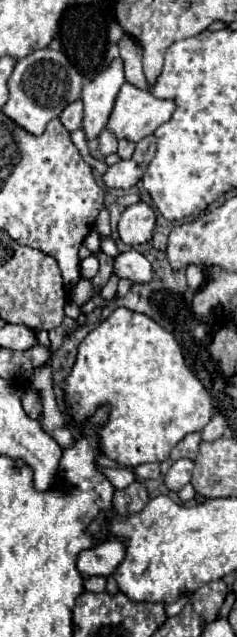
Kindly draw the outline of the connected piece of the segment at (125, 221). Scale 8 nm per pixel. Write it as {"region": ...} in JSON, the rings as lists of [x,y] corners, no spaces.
{"region":[[[139,201],[127,207],[119,219],[119,237],[123,243],[137,247],[153,239],[155,233],[155,211],[147,203]]]}

